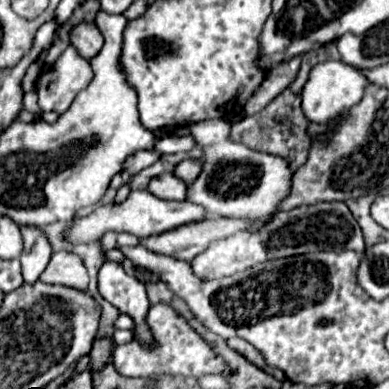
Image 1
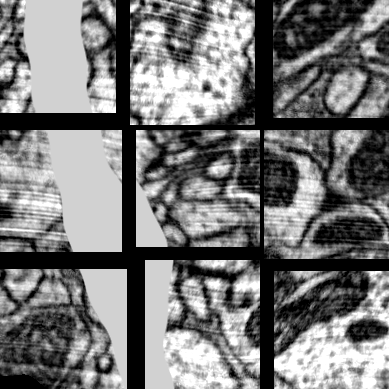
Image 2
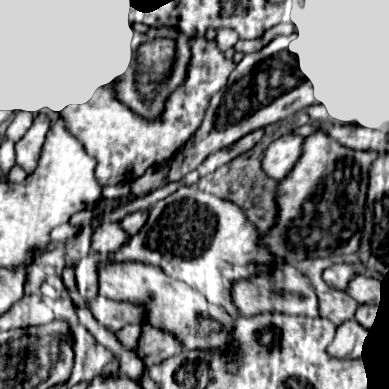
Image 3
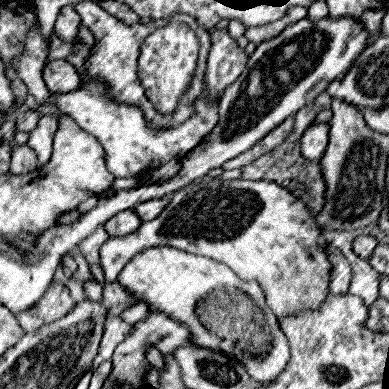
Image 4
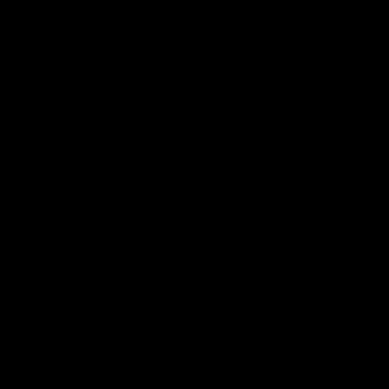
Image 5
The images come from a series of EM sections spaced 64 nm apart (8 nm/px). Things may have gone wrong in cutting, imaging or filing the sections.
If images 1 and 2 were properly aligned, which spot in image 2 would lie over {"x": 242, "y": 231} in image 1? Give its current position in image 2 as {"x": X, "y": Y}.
{"x": 282, "y": 236}

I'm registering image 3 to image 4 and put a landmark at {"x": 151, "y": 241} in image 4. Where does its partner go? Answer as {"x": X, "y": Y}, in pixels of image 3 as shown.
{"x": 128, "y": 257}

